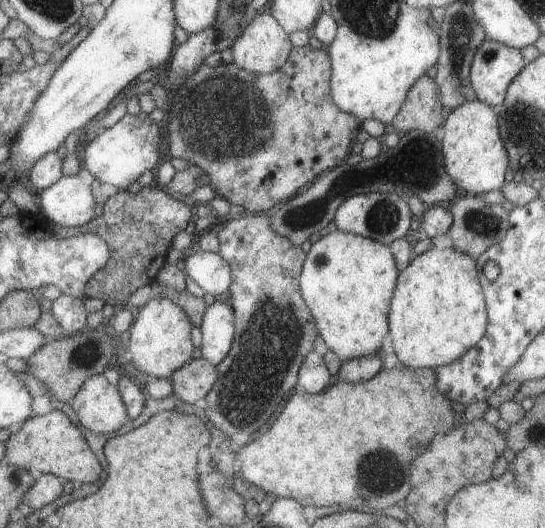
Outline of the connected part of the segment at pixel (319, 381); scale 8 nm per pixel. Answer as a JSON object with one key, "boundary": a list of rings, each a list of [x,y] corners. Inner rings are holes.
{"boundary":[[[312,350],[300,367],[298,389],[310,394],[322,392],[330,382],[330,375],[324,359]]]}

